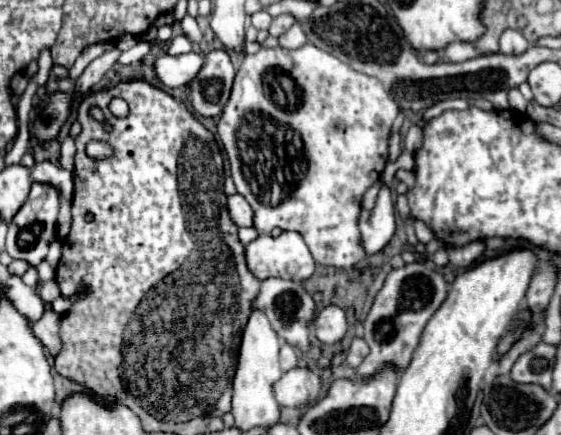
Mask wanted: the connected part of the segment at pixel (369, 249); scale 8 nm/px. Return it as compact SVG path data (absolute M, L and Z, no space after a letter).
M381 181L381 191L377 203L371 211L363 209L359 217L361 239L365 243L365 253L379 253L395 235L395 209L391 189Z

